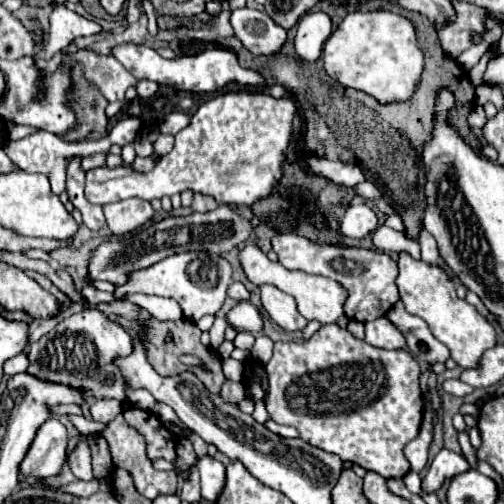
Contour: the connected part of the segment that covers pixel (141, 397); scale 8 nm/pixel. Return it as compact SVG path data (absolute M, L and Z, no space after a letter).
M136 389L136 391L128 391L128 401L138 407L138 409L144 409L144 411L152 411L156 399L152 397L150 391L146 389Z

